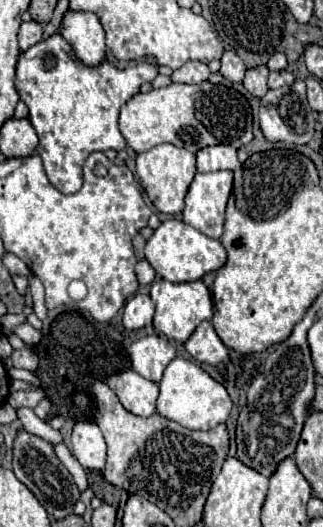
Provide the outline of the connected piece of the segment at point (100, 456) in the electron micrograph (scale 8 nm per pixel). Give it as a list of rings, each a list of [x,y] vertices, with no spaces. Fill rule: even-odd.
[[[77,422],[71,436],[71,454],[85,470],[103,470],[107,446],[103,434],[93,422]]]

